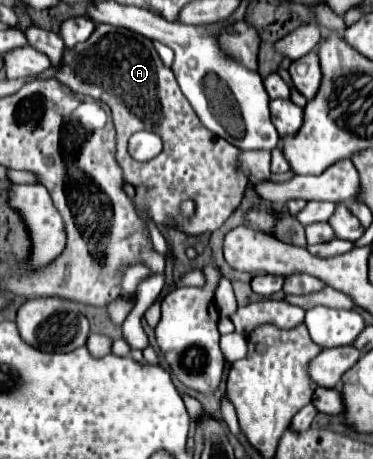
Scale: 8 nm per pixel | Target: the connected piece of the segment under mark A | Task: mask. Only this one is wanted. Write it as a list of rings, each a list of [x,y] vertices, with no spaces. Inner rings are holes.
[[[97,24],[87,42],[65,52],[55,78],[75,94],[91,96],[111,108],[117,130],[115,160],[123,170],[123,180],[135,186],[137,208],[145,210],[157,224],[167,224],[167,218],[171,216],[179,230],[187,234],[215,232],[239,206],[247,178],[251,182],[261,182],[271,174],[269,151],[241,152],[201,124],[173,72],[163,66],[153,42],[145,36],[129,32],[127,28]],[[139,130],[153,130],[163,138],[161,154],[147,162],[137,162],[127,152],[131,134]],[[187,198],[197,204],[191,220],[179,216],[179,204]]]

